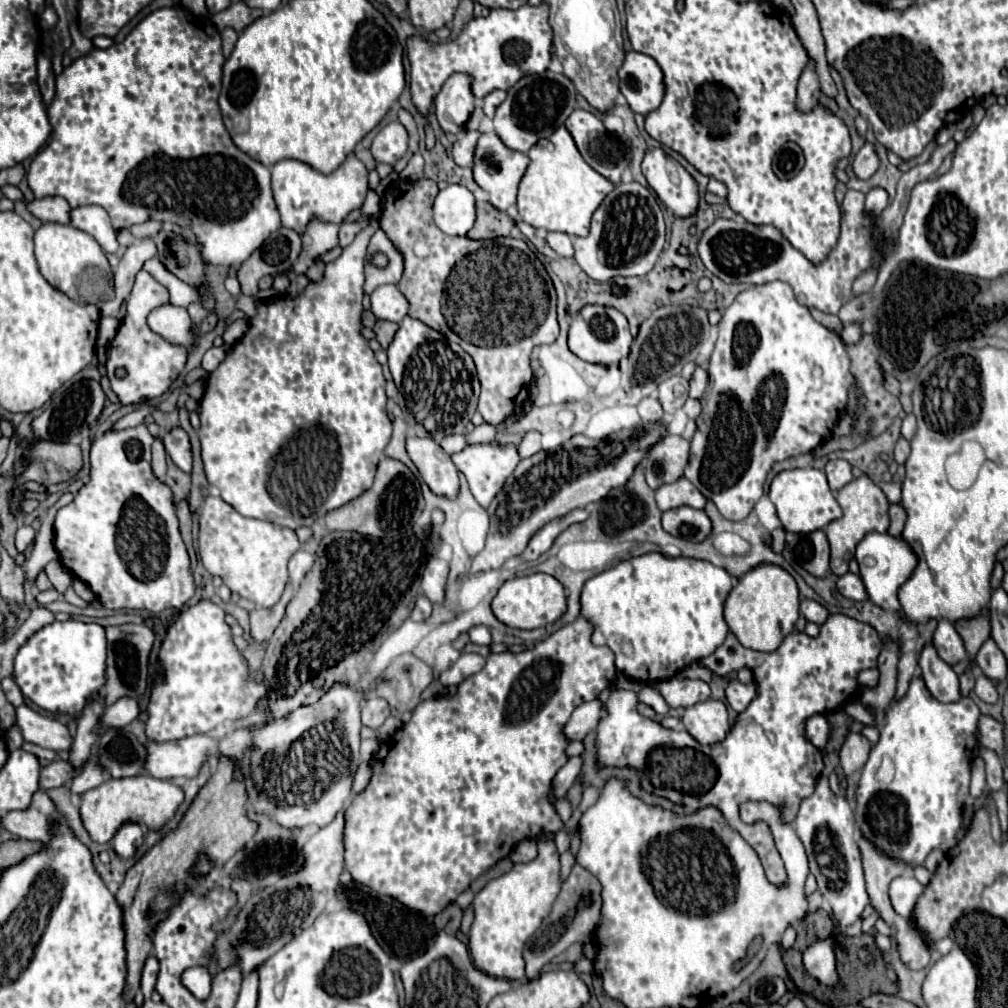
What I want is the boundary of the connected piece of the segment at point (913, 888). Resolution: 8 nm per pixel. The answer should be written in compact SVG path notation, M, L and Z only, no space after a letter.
M912 875L896 877L892 881L892 887L890 887L890 899L892 899L894 911L898 915L910 919L912 911L914 911L914 905L920 899L920 895L924 893L924 889L926 887L922 883L918 883Z

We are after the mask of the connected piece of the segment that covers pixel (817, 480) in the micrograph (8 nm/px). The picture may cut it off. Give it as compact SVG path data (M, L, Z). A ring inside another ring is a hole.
M814 467L778 473L770 485L768 497L778 511L782 527L786 531L792 531L792 533L812 533L816 529L824 529L828 523L842 517L842 509L836 503L834 493L828 487L824 471L814 469Z

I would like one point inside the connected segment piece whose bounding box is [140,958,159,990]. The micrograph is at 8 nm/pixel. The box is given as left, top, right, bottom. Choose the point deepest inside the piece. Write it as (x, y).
(150, 971)

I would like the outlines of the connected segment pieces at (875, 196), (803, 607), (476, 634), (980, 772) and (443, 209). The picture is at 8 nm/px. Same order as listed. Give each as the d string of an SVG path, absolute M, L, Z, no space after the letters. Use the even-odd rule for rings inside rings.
M874 187L866 193L866 211L870 215L880 215L888 205L888 193L882 187Z
M802 599L802 603L800 603L800 613L802 613L808 621L812 621L812 623L816 623L816 625L822 625L822 623L828 619L828 611L826 611L820 603L816 603L816 601L812 601L812 599Z
M484 625L472 627L472 629L468 631L468 635L470 635L470 641L476 643L476 645L490 645L490 643L492 643L492 641L490 641L490 631L488 631L488 627L484 627Z
M980 757L972 763L972 783L970 783L970 795L978 799L986 789L986 777L984 777L984 763L980 763Z
M448 185L434 199L434 223L446 235L466 235L476 221L474 195L462 185Z

